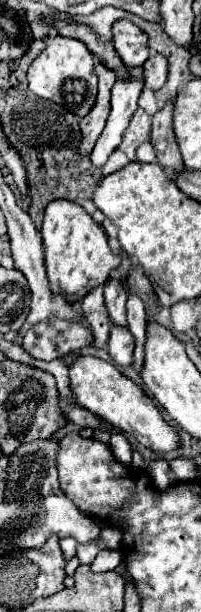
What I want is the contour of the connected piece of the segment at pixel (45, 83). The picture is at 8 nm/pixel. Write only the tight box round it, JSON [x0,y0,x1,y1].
[27,36,97,118]

